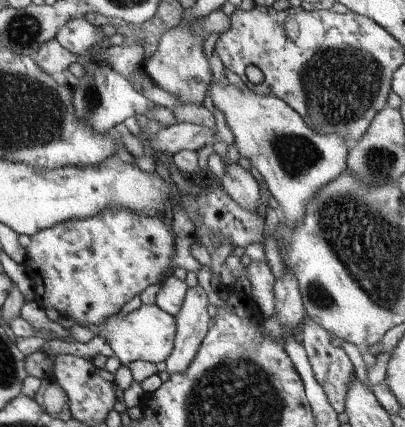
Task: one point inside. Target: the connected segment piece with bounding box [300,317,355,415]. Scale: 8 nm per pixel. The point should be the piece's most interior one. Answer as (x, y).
(332, 367)

